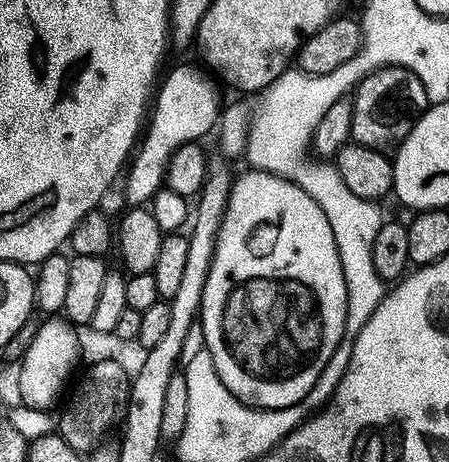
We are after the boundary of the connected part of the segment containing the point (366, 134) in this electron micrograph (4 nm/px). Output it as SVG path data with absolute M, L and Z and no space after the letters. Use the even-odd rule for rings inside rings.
M381 66L379 70L374 70L358 83L352 94L354 111L352 112L352 128L350 137L357 145L367 146L373 150L390 152L410 135L410 129L418 123L422 113L431 105L430 97L426 94L424 84L420 76L416 76L408 68L403 66Z

